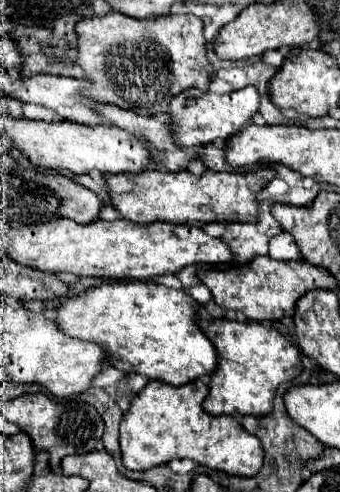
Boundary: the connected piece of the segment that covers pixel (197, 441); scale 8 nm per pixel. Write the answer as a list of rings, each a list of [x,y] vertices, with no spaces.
[[[159,380],[149,382],[133,400],[121,422],[123,466],[129,470],[149,470],[175,458],[191,458],[201,466],[221,470],[231,476],[255,476],[263,466],[263,446],[233,416],[211,416],[203,410],[209,386],[201,380],[171,386]]]

